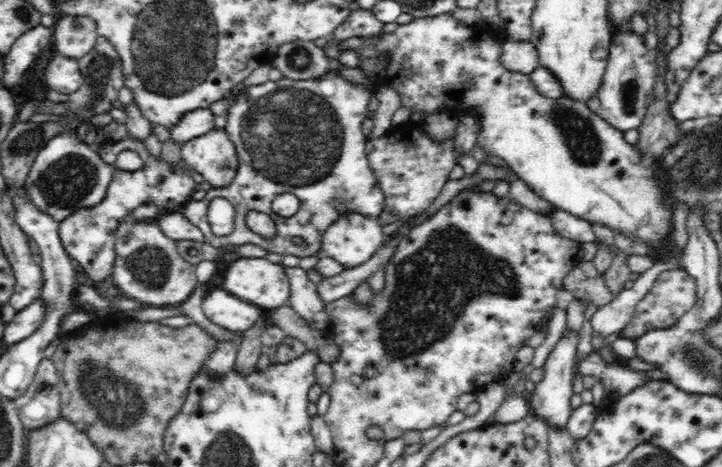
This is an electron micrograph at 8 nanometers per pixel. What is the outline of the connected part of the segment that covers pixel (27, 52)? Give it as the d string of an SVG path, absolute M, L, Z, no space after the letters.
M41 25L32 28L19 38L12 48L3 56L4 74L2 83L8 89L14 84L21 84L22 76L37 60L41 52L53 42L53 28Z

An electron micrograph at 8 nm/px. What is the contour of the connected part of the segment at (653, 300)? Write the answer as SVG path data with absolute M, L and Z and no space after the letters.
M683 267L662 271L654 286L646 292L646 296L638 302L630 322L618 332L622 338L637 338L650 330L662 330L674 326L697 301L697 284L695 278L690 276Z

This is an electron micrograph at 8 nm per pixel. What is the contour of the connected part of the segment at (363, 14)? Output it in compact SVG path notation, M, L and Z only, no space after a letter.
M357 9L350 12L348 19L333 32L336 40L354 38L354 36L371 37L383 32L384 24L379 22L372 10Z

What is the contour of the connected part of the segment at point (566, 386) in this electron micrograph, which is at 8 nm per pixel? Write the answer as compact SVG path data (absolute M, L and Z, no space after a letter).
M566 328L561 339L547 357L548 359L543 367L543 380L536 383L536 389L532 391L530 400L532 413L544 420L550 429L564 429L568 425L568 419L573 411L571 397L574 395L573 378L575 375L575 356L578 341L578 332L567 330Z

